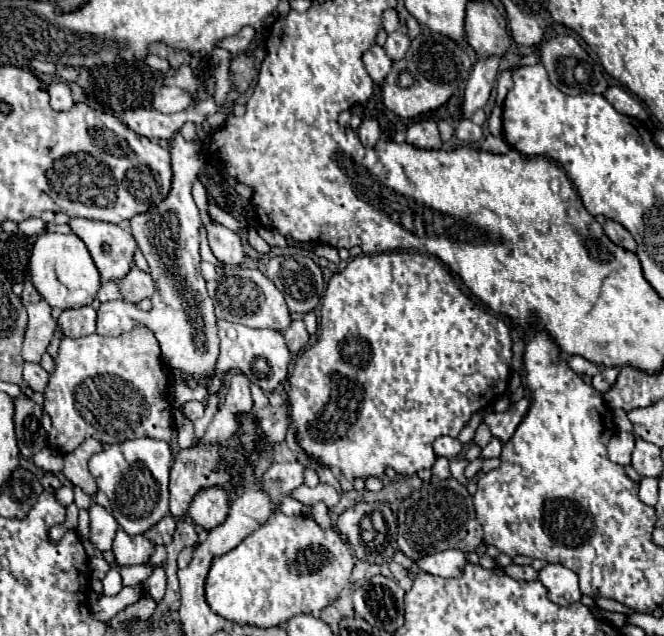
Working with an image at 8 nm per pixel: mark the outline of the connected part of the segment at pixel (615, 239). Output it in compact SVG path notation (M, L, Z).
M606 219L606 223L602 227L604 227L604 233L610 237L612 243L616 243L618 247L622 247L626 251L632 251L632 253L636 251L636 241L632 239L632 235L620 223L616 223L612 219Z

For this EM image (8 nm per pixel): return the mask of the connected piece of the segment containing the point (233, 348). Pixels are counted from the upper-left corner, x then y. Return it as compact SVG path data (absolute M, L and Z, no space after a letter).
M218 321L218 337L220 337L220 357L218 357L216 371L208 377L202 377L200 385L210 385L216 373L230 371L230 369L246 373L246 377L250 377L250 381L264 391L274 391L286 379L288 363L292 355L286 347L282 333L278 333L276 329L250 329L238 323Z

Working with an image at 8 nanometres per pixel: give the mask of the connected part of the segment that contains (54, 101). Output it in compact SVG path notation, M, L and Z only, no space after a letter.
M54 83L48 87L48 95L50 95L50 107L54 111L66 111L72 109L74 101L70 95L70 89L66 83Z

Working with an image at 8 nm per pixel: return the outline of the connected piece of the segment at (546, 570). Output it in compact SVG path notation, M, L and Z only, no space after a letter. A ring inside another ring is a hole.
M546 565L538 573L538 579L548 589L550 601L556 605L570 605L580 601L582 593L578 589L578 577L564 565Z

